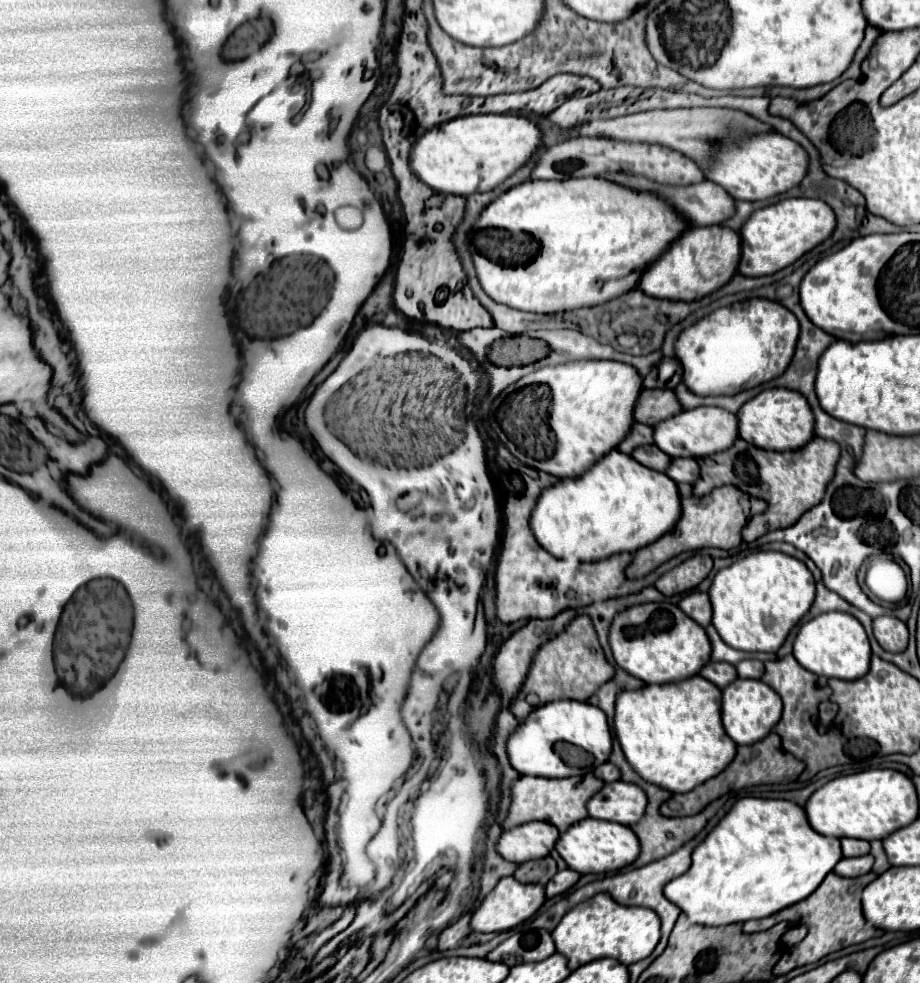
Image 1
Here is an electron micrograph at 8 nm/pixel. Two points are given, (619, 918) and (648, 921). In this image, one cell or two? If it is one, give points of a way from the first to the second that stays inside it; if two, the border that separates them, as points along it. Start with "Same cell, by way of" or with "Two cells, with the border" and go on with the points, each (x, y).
Same cell, by way of (634, 924)

